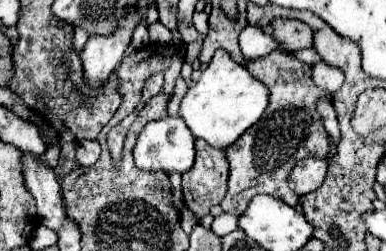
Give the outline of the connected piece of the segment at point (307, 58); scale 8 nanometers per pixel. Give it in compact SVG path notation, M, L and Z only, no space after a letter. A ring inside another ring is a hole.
M313 47L309 49L299 49L299 53L293 53L295 57L299 57L299 61L305 61L307 65L313 65L313 63L319 63L321 57L317 55L317 51Z

